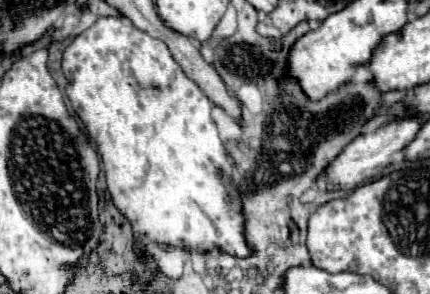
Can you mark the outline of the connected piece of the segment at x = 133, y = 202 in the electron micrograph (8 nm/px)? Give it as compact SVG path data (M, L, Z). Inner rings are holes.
M102 16L98 18L88 30L84 30L82 34L78 34L70 46L66 46L64 54L62 54L62 72L68 78L66 84L66 96L74 108L74 112L80 116L80 120L84 122L90 138L94 138L104 170L106 170L106 182L108 182L108 192L112 194L112 200L116 204L116 208L130 220L132 230L134 230L134 240L136 240L136 252L142 256L144 254L144 246L148 242L162 242L166 246L176 246L176 248L184 248L188 246L188 250L192 252L204 252L204 250L222 250L228 252L232 256L250 256L252 250L246 244L244 238L244 218L240 214L240 196L238 190L228 182L230 178L230 160L228 160L228 152L226 152L226 142L220 138L218 128L210 116L212 110L212 102L204 96L204 92L182 72L182 68L178 66L178 62L172 58L172 54L168 52L166 44L158 38L148 36L146 32L138 30L134 24L130 24L128 20L122 18L112 18L112 16Z

